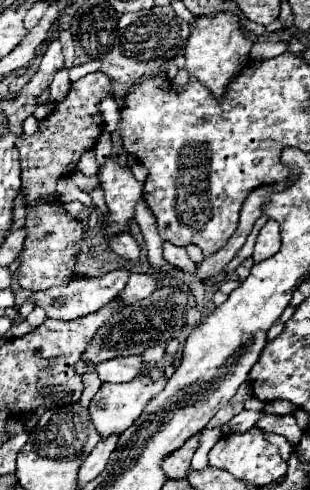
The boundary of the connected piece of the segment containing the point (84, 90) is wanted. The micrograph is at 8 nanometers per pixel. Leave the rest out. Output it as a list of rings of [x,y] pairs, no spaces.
[[[88,73],[86,77],[72,83],[70,93],[62,103],[58,103],[52,115],[40,121],[36,135],[22,135],[16,141],[20,151],[20,165],[22,165],[22,189],[26,195],[26,205],[32,205],[36,199],[50,199],[56,197],[56,181],[60,175],[72,171],[70,165],[76,165],[84,151],[92,149],[98,141],[102,127],[102,115],[98,109],[98,101],[108,95],[110,79],[102,73]]]

